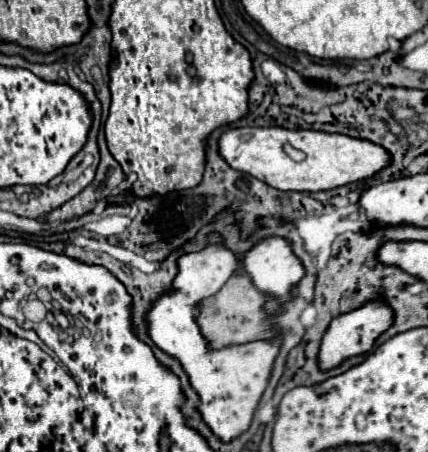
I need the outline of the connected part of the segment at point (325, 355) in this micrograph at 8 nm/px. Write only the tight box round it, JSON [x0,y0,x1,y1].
[318,303,392,373]

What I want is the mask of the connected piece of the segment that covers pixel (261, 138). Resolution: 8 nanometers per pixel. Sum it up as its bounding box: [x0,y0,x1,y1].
[220,127,392,191]

